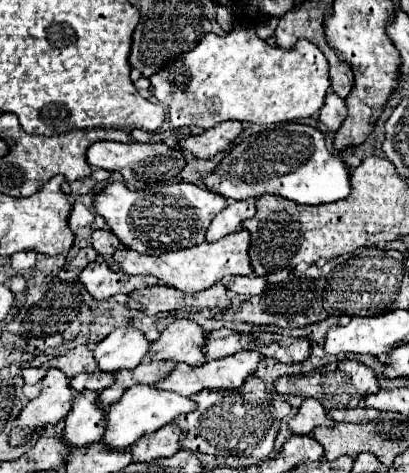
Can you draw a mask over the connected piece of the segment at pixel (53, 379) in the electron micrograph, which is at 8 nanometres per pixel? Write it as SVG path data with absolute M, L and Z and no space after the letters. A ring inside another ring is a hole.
M49 369L41 381L39 397L29 401L17 415L9 435L9 445L23 445L35 431L41 431L47 425L57 425L65 419L73 393L75 391L69 387L69 379L61 371Z

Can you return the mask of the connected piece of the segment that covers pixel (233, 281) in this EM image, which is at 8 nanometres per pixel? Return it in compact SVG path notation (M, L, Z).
M247 275L247 277L225 277L221 279L221 283L239 295L259 295L261 289L265 287L265 279L257 277L257 275Z

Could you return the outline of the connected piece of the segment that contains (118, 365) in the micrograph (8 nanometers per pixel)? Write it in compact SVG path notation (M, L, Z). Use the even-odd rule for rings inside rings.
M115 329L93 349L93 357L97 369L105 373L135 369L145 359L149 345L139 329Z

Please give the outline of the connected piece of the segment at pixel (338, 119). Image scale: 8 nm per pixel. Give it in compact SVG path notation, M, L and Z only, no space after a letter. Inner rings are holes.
M327 93L325 105L319 111L319 121L323 125L327 125L327 129L331 133L335 133L341 127L341 123L345 121L345 115L347 115L347 107L345 107L343 99L337 99L335 93Z

